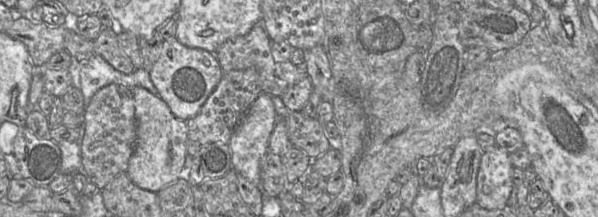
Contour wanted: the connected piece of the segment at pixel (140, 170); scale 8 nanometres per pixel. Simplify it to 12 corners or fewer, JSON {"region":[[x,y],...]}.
{"region":[[132,93],[126,174],[157,193],[183,177],[188,127],[159,96]]}

